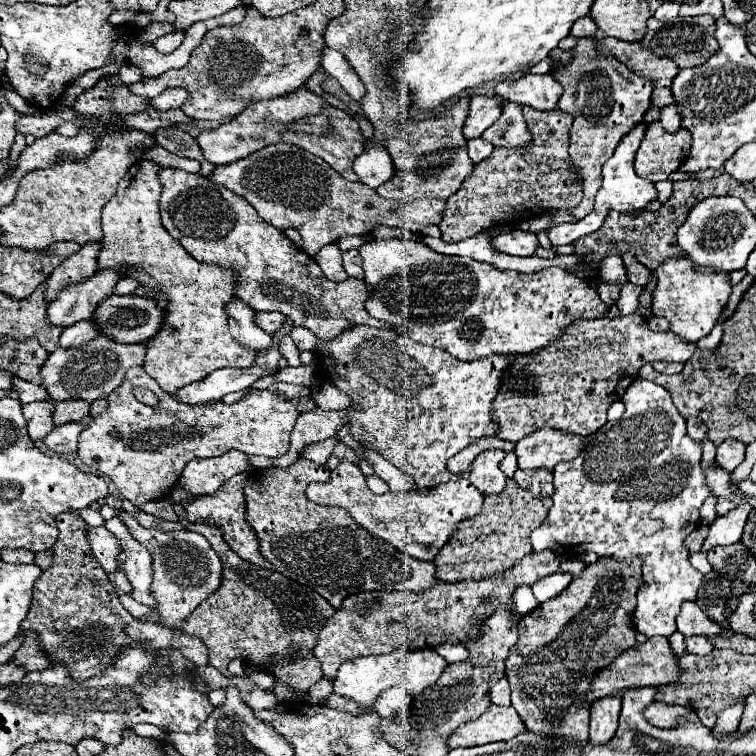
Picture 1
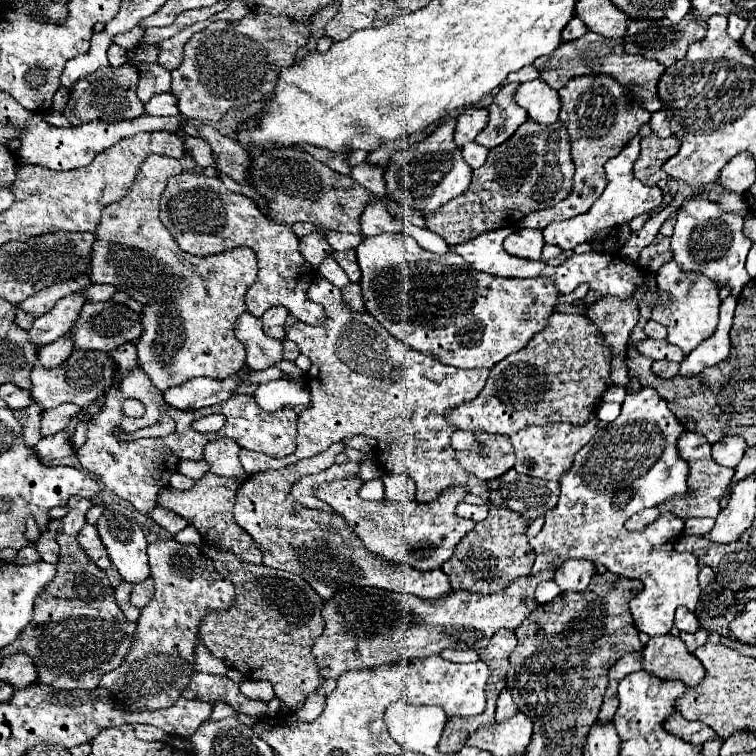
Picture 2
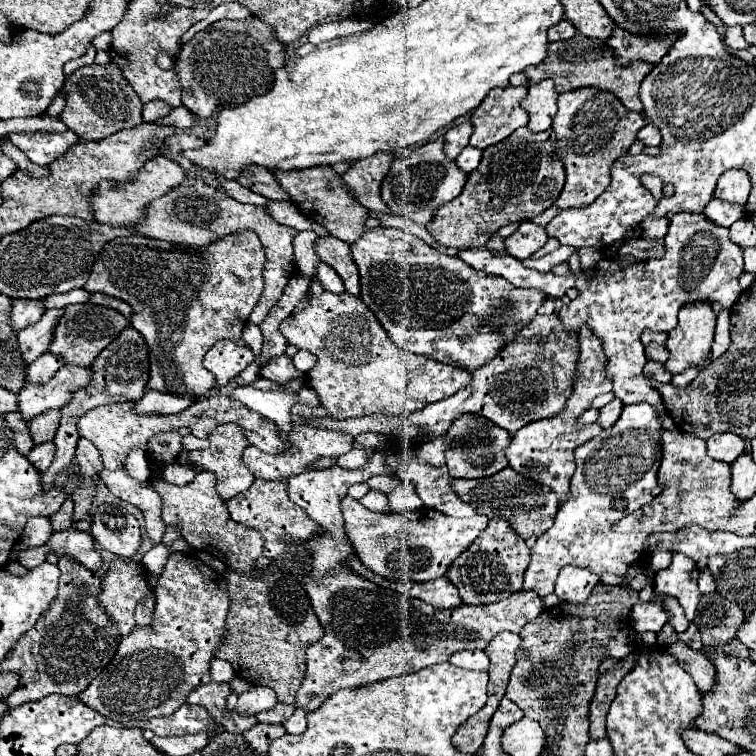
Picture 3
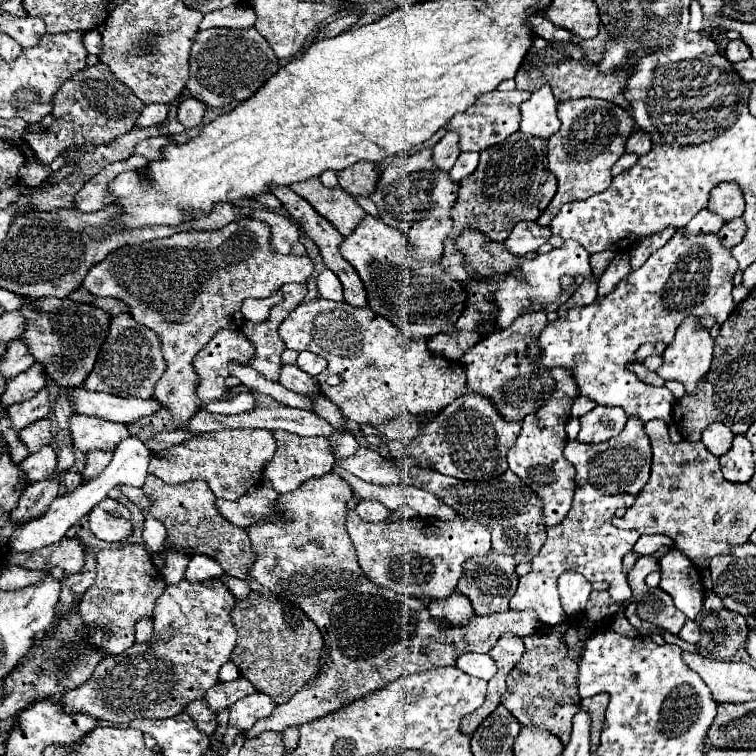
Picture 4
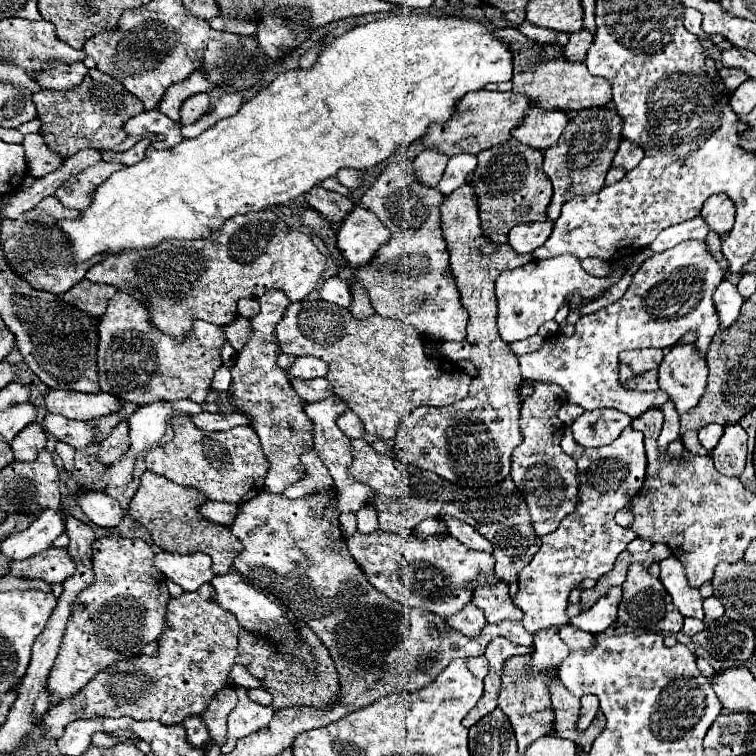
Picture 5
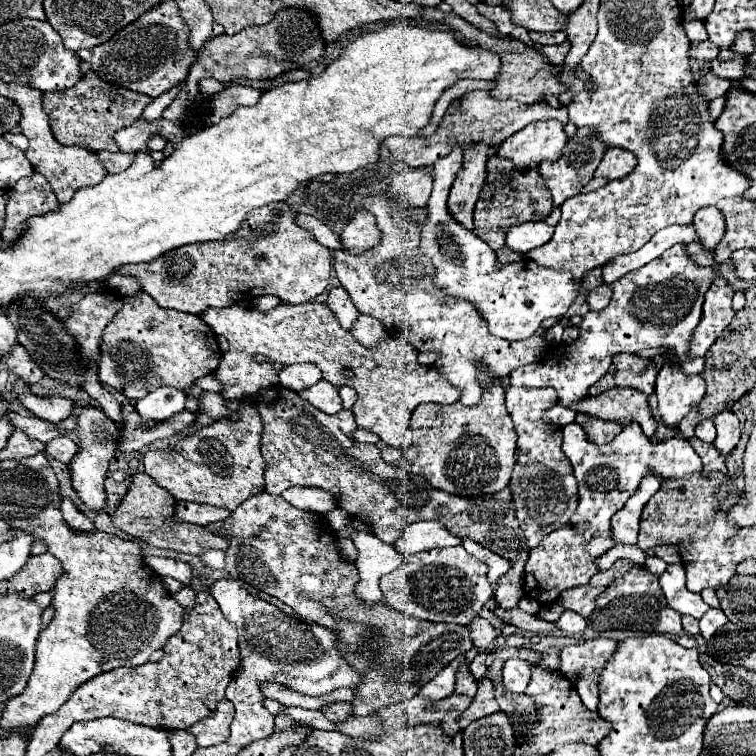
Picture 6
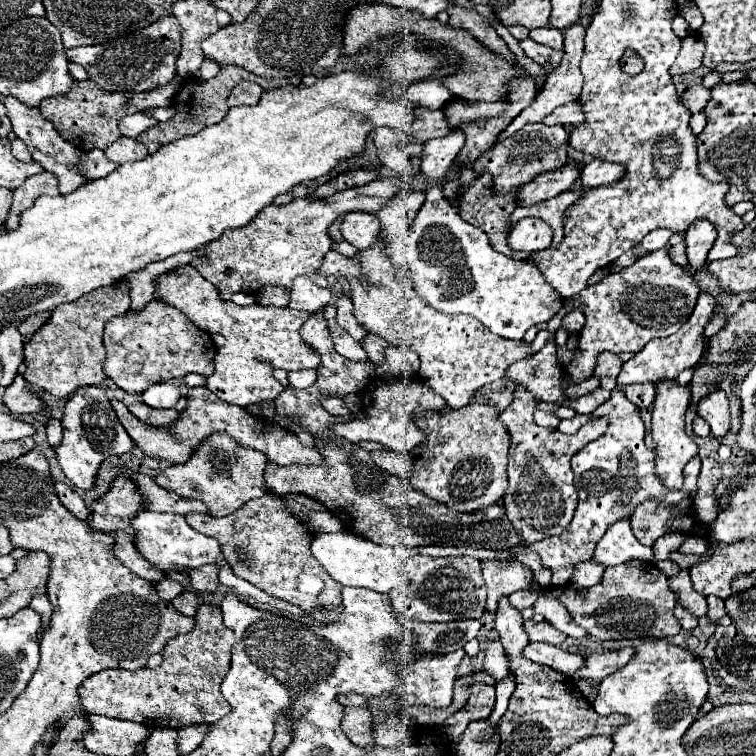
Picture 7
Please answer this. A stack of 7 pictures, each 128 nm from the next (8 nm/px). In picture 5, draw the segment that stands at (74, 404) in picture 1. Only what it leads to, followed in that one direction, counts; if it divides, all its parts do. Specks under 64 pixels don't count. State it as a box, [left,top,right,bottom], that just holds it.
[12,424,46,462]

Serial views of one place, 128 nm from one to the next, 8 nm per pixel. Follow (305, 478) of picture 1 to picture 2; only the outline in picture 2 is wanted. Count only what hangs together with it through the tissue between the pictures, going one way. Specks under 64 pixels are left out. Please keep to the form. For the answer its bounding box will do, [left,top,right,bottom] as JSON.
[234,444,450,600]

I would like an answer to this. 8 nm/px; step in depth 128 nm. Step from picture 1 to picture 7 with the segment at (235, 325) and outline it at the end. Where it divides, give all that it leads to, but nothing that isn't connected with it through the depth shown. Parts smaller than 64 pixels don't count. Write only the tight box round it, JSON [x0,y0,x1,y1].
[320,396,348,416]

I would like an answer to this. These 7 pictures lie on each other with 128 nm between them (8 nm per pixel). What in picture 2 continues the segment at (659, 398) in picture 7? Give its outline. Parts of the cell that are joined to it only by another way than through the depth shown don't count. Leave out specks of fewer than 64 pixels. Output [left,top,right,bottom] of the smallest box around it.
[652,262,720,354]

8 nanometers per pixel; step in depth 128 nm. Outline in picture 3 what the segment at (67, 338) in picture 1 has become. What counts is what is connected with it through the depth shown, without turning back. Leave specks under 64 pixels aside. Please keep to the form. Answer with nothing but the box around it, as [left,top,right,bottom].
[26,352,64,384]

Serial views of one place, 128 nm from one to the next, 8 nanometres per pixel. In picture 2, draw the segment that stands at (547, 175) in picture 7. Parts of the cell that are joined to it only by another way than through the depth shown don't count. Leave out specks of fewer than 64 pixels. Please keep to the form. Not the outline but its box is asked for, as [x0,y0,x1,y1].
[520,74,652,230]

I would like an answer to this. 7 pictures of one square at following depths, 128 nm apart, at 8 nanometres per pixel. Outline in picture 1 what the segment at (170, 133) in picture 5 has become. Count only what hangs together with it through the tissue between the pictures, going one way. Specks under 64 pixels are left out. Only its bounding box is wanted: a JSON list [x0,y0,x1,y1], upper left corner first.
[152,88,188,110]

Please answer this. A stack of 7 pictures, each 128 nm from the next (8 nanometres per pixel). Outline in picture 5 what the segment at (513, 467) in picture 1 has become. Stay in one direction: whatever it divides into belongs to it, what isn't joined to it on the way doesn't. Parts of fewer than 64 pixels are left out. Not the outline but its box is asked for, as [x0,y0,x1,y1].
[394,182,534,488]

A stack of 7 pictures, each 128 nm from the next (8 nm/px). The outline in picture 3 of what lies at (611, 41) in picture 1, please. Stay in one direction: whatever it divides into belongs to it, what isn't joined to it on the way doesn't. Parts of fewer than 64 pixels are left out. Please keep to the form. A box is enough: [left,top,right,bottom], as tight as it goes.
[524,34,654,112]

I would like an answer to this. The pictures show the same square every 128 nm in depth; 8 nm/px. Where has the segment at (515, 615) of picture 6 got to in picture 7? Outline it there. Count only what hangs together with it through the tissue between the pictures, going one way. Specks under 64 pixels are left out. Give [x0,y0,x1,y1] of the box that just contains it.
[524,620,566,646]

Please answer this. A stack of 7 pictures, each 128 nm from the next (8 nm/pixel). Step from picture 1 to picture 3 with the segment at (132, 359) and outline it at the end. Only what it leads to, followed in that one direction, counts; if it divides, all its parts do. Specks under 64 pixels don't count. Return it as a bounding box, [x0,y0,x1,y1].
[18,364,92,420]

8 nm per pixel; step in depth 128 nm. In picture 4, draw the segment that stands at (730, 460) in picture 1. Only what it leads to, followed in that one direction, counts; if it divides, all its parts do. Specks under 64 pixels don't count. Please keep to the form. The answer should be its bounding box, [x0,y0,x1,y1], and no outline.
[702,422,734,456]

